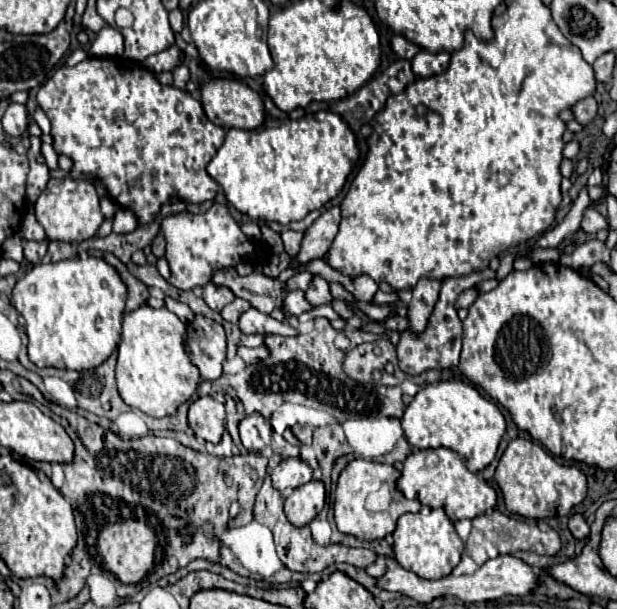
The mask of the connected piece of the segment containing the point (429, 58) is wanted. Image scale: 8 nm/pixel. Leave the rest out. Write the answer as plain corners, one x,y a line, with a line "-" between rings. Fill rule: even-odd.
420,50
418,56
412,60
412,70
416,76
436,76
446,72
450,66
450,54
448,52
426,52

